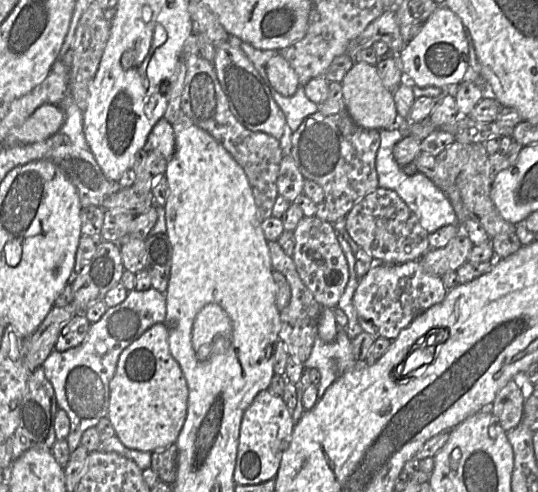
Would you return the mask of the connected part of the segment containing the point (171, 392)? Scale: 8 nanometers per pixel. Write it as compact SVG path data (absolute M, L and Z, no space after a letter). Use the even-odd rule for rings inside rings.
M163 323L148 328L120 354L109 383L107 417L121 443L133 450L160 451L175 444L188 411L188 387L178 362L169 351Z

